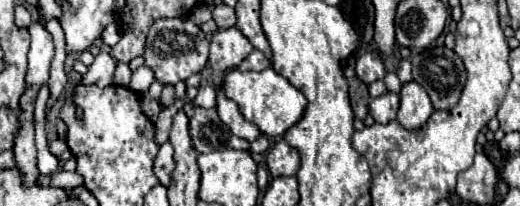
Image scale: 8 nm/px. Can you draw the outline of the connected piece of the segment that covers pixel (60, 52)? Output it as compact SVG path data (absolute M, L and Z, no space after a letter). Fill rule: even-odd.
M56 19L48 21L46 23L46 29L52 33L52 39L54 39L54 59L52 59L52 69L50 69L50 79L48 79L48 85L50 85L50 101L48 101L48 109L52 107L52 103L64 93L64 87L68 83L66 79L66 73L64 73L64 59L66 59L66 41L64 41L64 31L60 27L60 23Z

